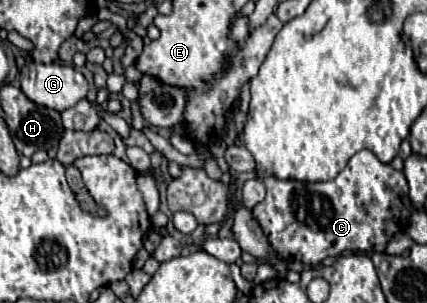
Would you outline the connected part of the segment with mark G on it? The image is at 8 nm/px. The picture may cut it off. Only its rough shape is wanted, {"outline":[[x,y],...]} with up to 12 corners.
{"outline":[[30,62],[28,100],[58,112],[86,98],[86,78],[60,62]]}

